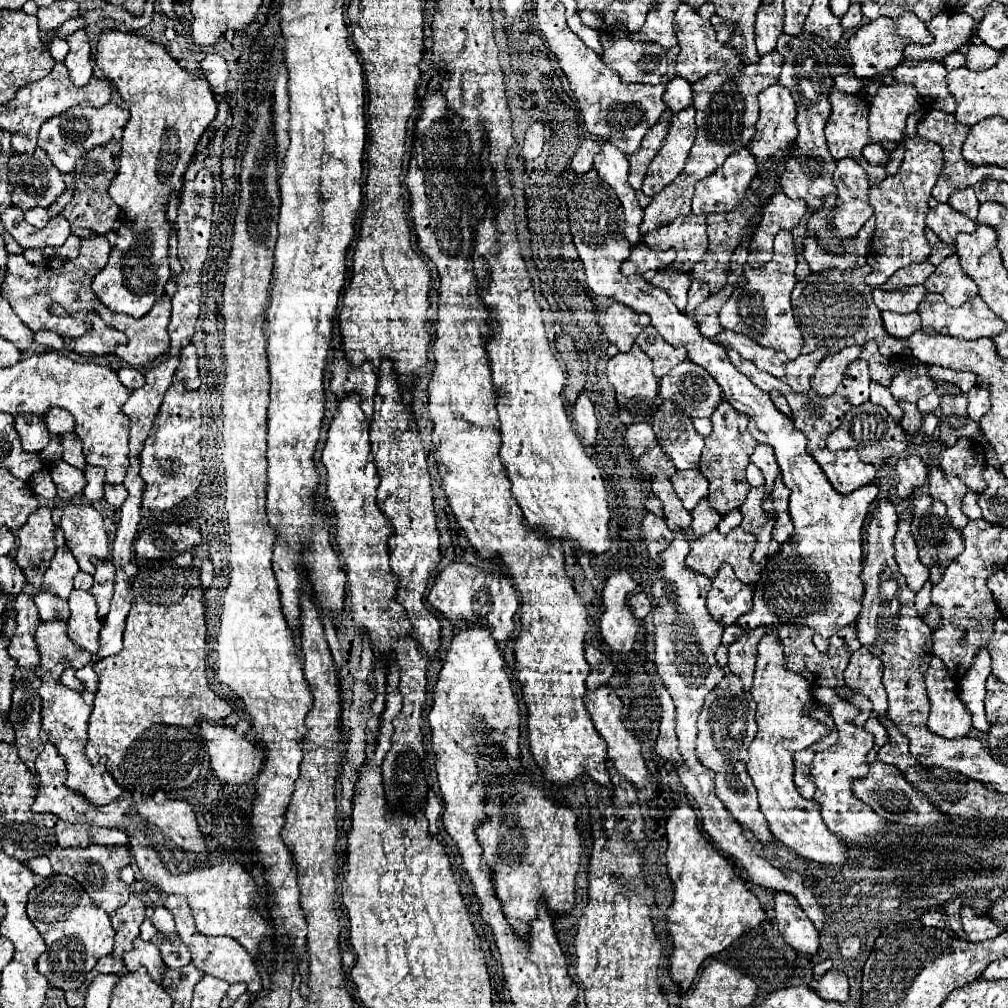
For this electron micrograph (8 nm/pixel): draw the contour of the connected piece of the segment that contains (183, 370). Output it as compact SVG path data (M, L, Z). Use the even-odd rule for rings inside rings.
M188 344L186 348L182 348L180 364L176 368L176 376L184 382L184 386L188 390L198 390L198 386L200 386L196 360L198 360L198 356L196 356L196 346L194 344Z

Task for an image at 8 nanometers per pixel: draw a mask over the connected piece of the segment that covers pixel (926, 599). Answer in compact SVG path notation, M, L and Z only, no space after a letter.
M924 584L922 590L916 594L916 610L920 616L924 616L928 612L928 608L932 606L932 600L930 600L930 590L932 590L932 584Z

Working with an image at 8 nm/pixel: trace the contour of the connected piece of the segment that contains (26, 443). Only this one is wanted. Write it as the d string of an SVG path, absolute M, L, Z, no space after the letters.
M18 414L14 418L16 432L20 434L22 448L26 452L40 452L50 442L50 432L42 416L36 414Z

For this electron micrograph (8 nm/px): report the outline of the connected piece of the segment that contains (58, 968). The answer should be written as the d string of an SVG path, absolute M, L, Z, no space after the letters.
M72 876L44 878L28 898L28 916L46 942L46 952L38 958L38 972L44 974L52 988L78 992L86 974L102 956L112 954L114 930L104 910L92 906L86 890Z

